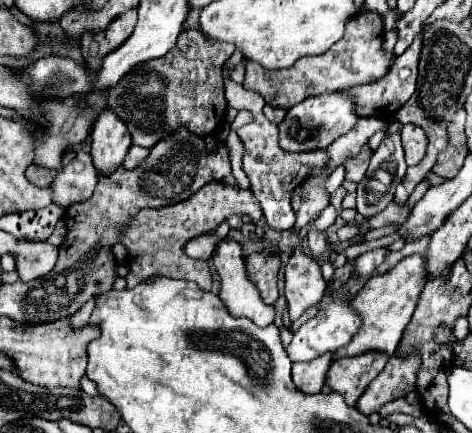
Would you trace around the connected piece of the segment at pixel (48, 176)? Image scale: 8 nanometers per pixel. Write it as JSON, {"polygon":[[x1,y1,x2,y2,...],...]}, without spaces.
{"polygon":[[31,164,31,166,27,168,25,176,27,176,27,180,33,182,35,186,41,186,41,188,43,188,43,186,49,186,49,184,55,180,55,176,59,174,59,170,61,170,61,168,57,168,57,170,49,170,49,168]]}

